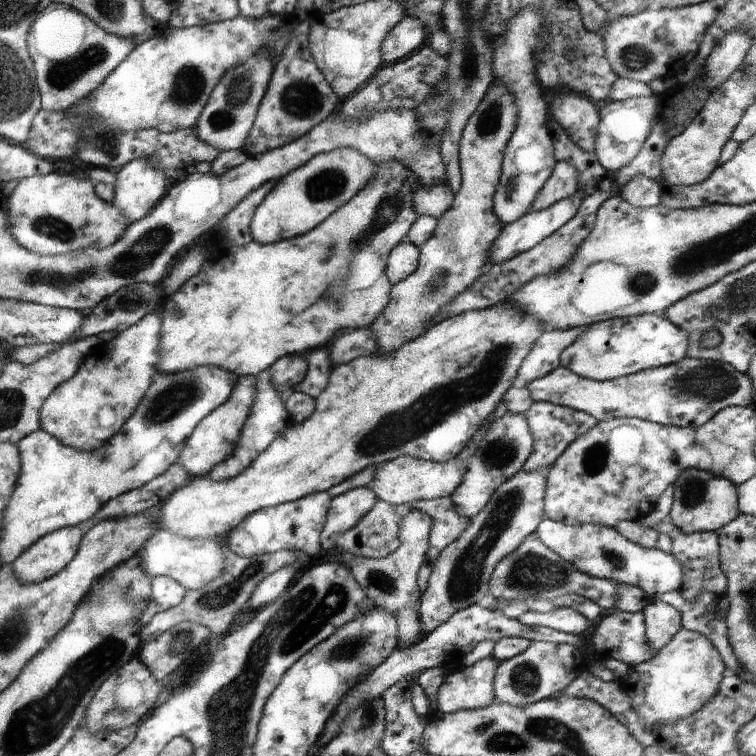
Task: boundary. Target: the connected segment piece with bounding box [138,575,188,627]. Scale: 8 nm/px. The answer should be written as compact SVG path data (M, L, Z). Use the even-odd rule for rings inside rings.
M164 575L151 577L151 588L152 594L151 599L148 600L148 608L144 610L138 621L141 627L146 626L154 614L178 606L188 592L188 589L184 588L182 584L178 584L170 576Z

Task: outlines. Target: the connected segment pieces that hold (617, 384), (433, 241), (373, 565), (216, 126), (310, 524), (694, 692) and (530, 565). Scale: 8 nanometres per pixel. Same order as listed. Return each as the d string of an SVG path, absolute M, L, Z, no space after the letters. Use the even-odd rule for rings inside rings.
M685 357L680 362L650 368L614 380L592 380L578 376L571 369L558 367L548 375L533 382L528 382L526 388L535 401L574 408L594 416L598 421L610 420L616 417L636 417L642 420L664 426L682 426L698 428L718 415L726 407L748 407L752 403L752 392L755 392L754 382L745 373L735 369L731 364L713 361L712 359L695 359Z
M496 81L488 96L476 108L470 122L463 128L463 136L459 141L459 163L462 165L463 183L455 192L455 202L440 219L431 233L431 238L419 247L419 267L406 279L396 283L391 289L391 302L382 316L371 325L380 343L380 352L390 354L400 346L416 340L428 328L435 324L434 320L443 306L448 306L466 288L470 288L488 270L492 260L492 244L500 236L500 218L495 214L495 194L502 174L503 155L507 144L518 126L519 107L515 104L515 96L502 84Z
M414 511L410 512L408 516L404 516L398 525L399 545L396 550L392 551L391 555L379 559L355 557L343 563L374 601L375 607L387 609L393 614L406 606L418 609L420 600L414 602L414 598L420 596L418 584L416 584L416 574L418 574L420 566L424 564L426 542L428 542L428 536L431 536L432 520L430 520L430 516Z
M269 56L254 60L246 60L236 68L228 68L228 72L220 80L220 84L211 92L210 102L200 113L194 128L202 142L214 146L218 152L241 150L248 140L248 132L252 130L258 104L270 86L274 74L274 61Z
M327 491L316 492L303 499L264 508L248 515L234 531L228 532L226 545L241 557L272 554L284 550L304 550L314 557L322 548L322 532L326 526L332 497Z
M682 627L652 659L631 667L628 676L617 681L629 696L632 710L640 716L646 728L652 728L655 732L668 722L700 710L718 692L726 669L726 662L719 650L706 636Z
M536 534L528 535L515 551L506 556L491 575L489 601L526 600L526 598L558 598L565 594L578 594L598 604L604 610L612 610L619 600L619 584L616 581L593 577L576 569L569 561L546 548Z

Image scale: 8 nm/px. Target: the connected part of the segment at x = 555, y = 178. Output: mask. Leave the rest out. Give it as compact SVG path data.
M558 161L554 174L547 180L547 184L544 184L539 195L536 196L531 210L544 210L552 206L554 202L558 202L562 198L568 198L568 196L572 196L579 191L581 191L581 188L578 182L578 172L572 166L572 162Z

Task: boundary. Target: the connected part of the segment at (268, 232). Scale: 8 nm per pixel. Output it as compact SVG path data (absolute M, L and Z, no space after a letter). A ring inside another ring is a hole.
M336 148L312 158L303 167L277 181L257 205L250 223L253 240L260 244L279 243L316 228L337 208L354 198L370 180L374 180L374 170L373 162L354 148Z

